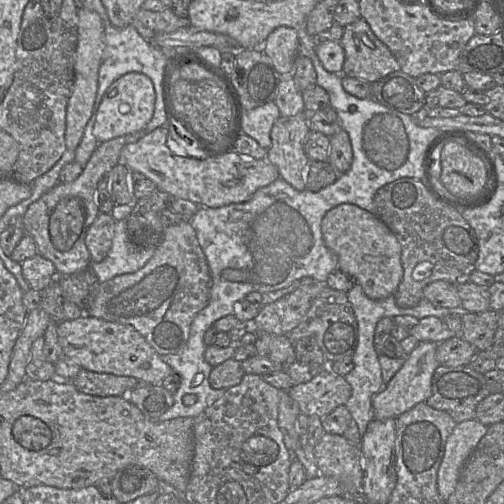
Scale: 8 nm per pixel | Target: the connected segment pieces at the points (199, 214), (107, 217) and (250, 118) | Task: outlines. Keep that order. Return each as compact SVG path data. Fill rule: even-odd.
M304 25L299 30L299 52L308 57L314 66L317 75L317 84L329 95L330 107L337 113L340 127L345 130L350 138L353 160L350 169L339 174L336 181L331 185L313 192L308 189L298 191L282 178L278 178L268 186L258 189L246 202L233 203L219 208L199 206L198 211L190 218L192 227L201 249L203 250L210 269L212 284L210 288L209 302L192 321L188 341L181 352L177 354L161 355L163 362L168 364L174 373L180 377L180 384L173 394L174 403L162 413L155 421L164 422L178 417L195 418L207 407L223 396L226 389L212 388L209 376L212 366L205 360L204 343L205 332L222 317L234 313L234 303L246 299L251 292L261 294L279 290L291 285L294 281L303 277L312 277L314 280L326 283L328 276L338 269L338 257L329 250L323 240L321 222L325 214L340 204L354 204L368 212L373 213L373 199L376 192L386 184L400 178L422 178L422 158L425 149L445 131L435 128L421 127L414 116L406 115L397 110L390 109L372 98L359 99L347 93L342 86L342 74L332 73L325 70L315 52L315 39L304 31ZM203 374L200 385L192 386L194 376ZM186 394L194 394L196 401L190 406L183 404L182 398Z
M99 213L87 230L85 244L90 253L91 262L99 263L112 246L116 220L111 214Z
M274 101L244 110L242 118L242 133L248 135L264 148L271 146L271 129L274 122L280 117L280 111Z

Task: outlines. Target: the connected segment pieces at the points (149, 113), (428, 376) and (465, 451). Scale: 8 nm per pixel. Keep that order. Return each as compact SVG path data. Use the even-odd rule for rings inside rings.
M130 72L115 80L106 90L96 114L93 134L98 143L142 131L153 117L155 101L153 82L145 74Z
M419 342L408 355L401 369L391 381L384 385L372 399L373 416L377 420L396 419L402 413L410 410L420 402L426 402L432 394L432 378L439 366L436 360L438 344L434 342Z
M476 419L458 423L447 438L444 456L437 473L437 488L445 502L454 492L460 473L488 427Z

